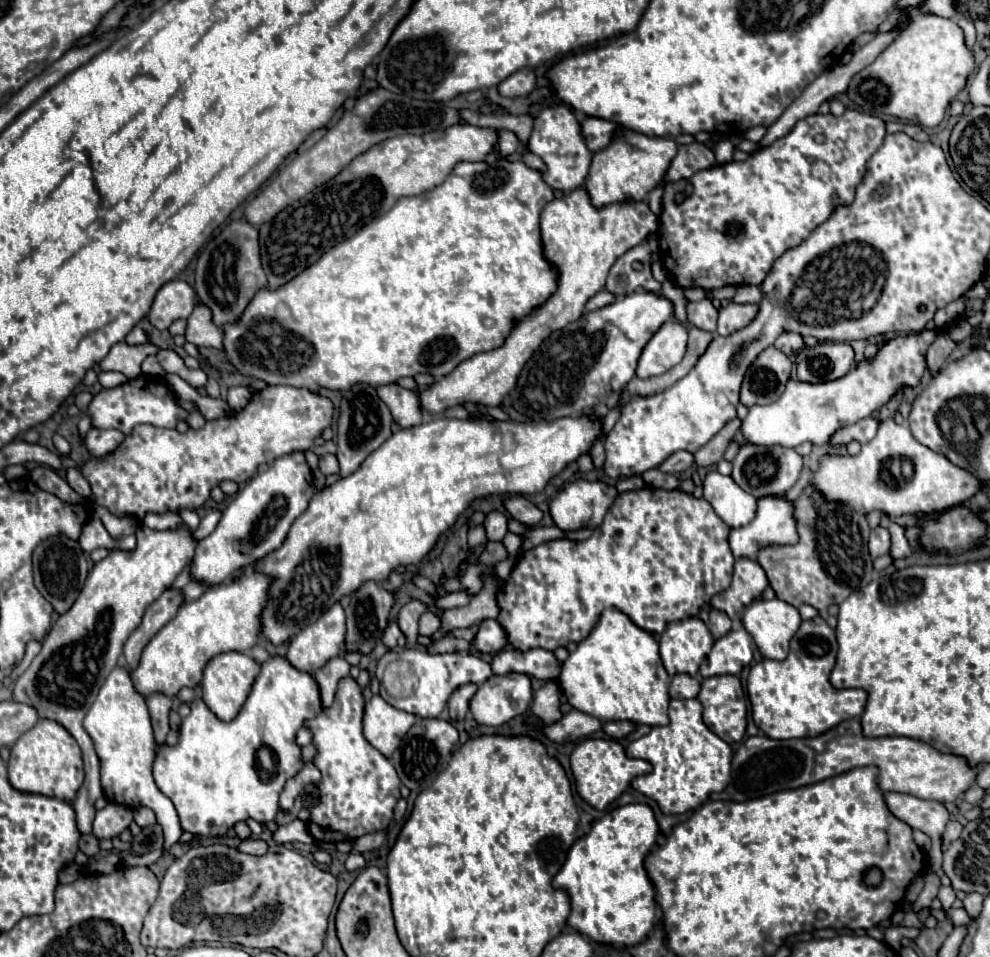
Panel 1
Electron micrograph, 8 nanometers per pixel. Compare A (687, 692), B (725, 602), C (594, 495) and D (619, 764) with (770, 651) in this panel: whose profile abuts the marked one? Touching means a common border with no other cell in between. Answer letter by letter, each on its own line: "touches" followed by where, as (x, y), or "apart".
A: apart
B: touches (747, 607)
C: apart
D: apart

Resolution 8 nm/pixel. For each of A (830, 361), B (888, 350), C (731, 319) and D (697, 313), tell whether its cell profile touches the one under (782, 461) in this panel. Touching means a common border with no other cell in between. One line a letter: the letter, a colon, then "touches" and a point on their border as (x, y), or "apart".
A: apart
B: touches (771, 445)
C: apart
D: apart

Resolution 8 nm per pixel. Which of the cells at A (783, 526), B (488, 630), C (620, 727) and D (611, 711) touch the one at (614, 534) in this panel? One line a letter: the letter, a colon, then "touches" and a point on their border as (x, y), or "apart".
A: touches (729, 546)
B: touches (504, 629)
C: apart
D: touches (621, 612)

